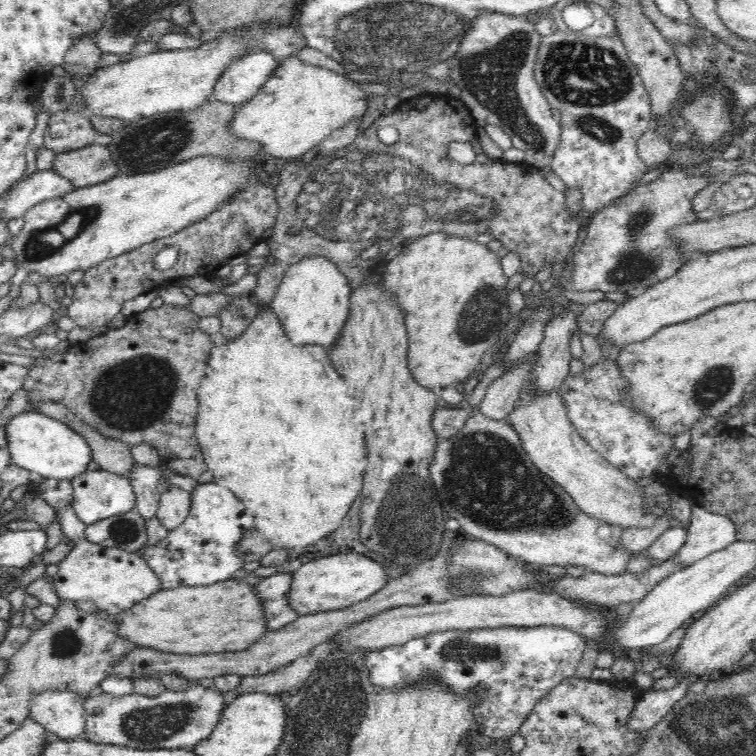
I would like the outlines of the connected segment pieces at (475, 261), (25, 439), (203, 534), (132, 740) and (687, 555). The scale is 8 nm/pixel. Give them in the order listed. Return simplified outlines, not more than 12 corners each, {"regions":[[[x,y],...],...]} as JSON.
{"regions":[[[432,232],[387,261],[408,364],[461,388],[510,319],[501,258]],[[33,409],[5,424],[6,447],[34,477],[66,480],[93,460],[66,423]],[[214,482],[141,556],[163,590],[232,579],[252,513]],[[221,692],[86,697],[84,737],[194,750],[226,709]],[[692,503],[682,569],[736,541],[727,516]]]}

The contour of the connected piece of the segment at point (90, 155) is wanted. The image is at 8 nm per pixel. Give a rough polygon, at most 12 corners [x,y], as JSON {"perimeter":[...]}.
{"perimeter":[[108,146],[56,153],[52,171],[75,188],[118,175]]}

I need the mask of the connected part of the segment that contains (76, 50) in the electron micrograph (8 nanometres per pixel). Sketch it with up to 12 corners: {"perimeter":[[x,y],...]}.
{"perimeter":[[84,36],[70,47],[61,66],[72,77],[93,75],[102,53]]}

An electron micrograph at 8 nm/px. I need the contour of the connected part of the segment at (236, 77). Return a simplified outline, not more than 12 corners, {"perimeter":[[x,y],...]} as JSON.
{"perimeter":[[238,57],[218,77],[212,98],[246,103],[270,80],[276,58]]}

